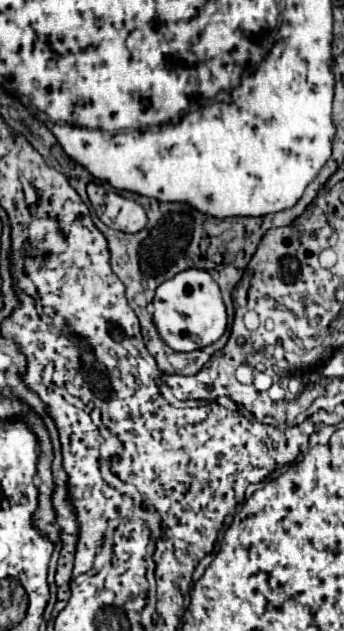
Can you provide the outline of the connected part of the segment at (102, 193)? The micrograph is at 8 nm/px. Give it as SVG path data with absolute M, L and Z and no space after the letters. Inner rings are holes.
M89 184L89 200L99 220L113 230L139 232L147 224L147 214L141 204L119 196L101 184Z

